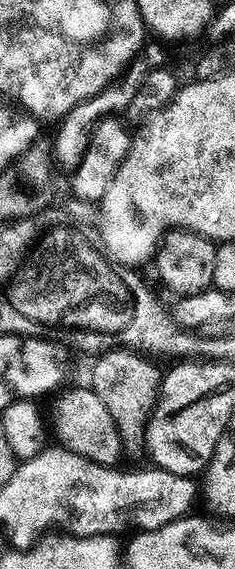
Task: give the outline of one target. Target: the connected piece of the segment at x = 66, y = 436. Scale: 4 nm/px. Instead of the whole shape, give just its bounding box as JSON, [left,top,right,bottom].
[51,386,124,467]

